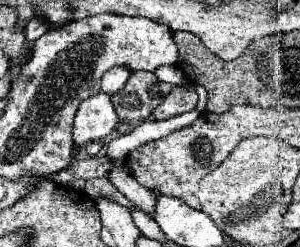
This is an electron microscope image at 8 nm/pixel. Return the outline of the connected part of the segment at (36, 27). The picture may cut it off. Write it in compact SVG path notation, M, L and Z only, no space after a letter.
M33 17L27 25L27 39L35 41L43 33L47 33L47 29L49 29L49 25L45 25L45 21L41 21L41 17Z

